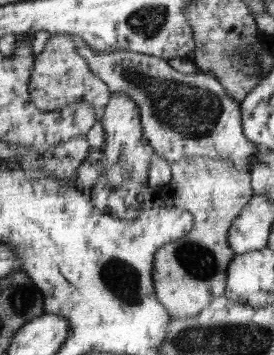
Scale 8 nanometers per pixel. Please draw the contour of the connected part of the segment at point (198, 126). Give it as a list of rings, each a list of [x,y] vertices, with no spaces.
[[[68,33],[68,35],[74,39],[74,43],[76,43],[76,51],[78,51],[78,53],[86,59],[88,67],[92,69],[92,73],[107,83],[108,90],[111,91],[111,96],[116,96],[116,94],[128,94],[128,98],[134,99],[135,102],[139,104],[139,108],[142,111],[143,133],[146,135],[148,142],[150,142],[154,147],[155,154],[159,155],[160,158],[164,158],[164,160],[168,160],[168,162],[173,163],[186,157],[206,155],[207,157],[219,160],[238,160],[238,162],[242,162],[242,164],[244,164],[244,170],[250,170],[250,165],[254,163],[254,159],[256,158],[252,158],[252,162],[248,162],[248,158],[254,154],[254,146],[248,146],[247,134],[246,132],[242,132],[242,122],[240,122],[241,106],[238,106],[238,101],[232,100],[232,97],[228,96],[227,90],[223,87],[223,83],[214,77],[214,75],[204,72],[190,74],[182,73],[179,70],[176,70],[175,67],[172,67],[167,59],[158,58],[155,55],[131,52],[130,50],[126,50],[126,52],[124,52],[124,50],[120,50],[120,52],[118,52],[118,50],[114,50],[114,52],[94,52],[94,50],[86,44],[86,40],[84,38],[80,38],[80,36],[76,36],[76,34],[72,35]]]

